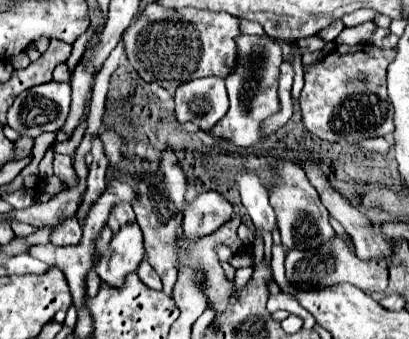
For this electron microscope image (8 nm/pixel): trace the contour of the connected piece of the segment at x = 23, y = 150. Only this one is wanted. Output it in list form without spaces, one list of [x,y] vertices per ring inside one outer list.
[[[20,137],[20,139],[16,141],[16,159],[28,157],[28,155],[30,155],[30,151],[32,151],[32,145],[34,145],[34,139]]]

